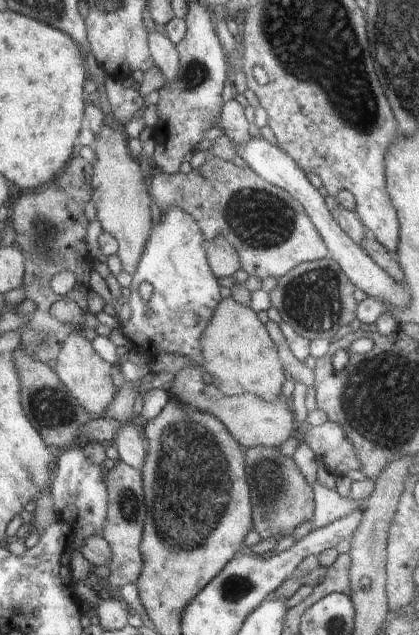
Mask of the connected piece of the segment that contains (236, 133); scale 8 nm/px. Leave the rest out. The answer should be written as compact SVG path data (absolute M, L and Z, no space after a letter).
M234 98L226 102L220 112L219 124L226 136L239 145L243 145L251 136L248 133L249 121L245 117L242 99Z

